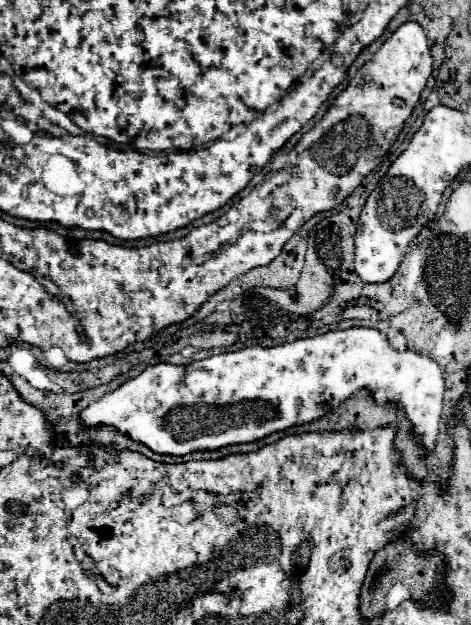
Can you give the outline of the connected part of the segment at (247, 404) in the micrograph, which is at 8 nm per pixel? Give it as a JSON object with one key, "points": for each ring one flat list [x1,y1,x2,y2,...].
{"points":[[373,328,327,332,323,336,295,340,275,348,249,346,237,352,197,360,187,366,155,364,129,382,121,384,117,390,89,404,79,414,79,422,81,428,111,426,113,430,127,434,131,440,147,446,155,454,185,456,191,452,219,450,229,444,257,442,291,426,319,420,327,414,327,410,341,406,347,398,363,388,371,392,371,398,377,404,393,404,399,410,405,410,405,416,411,422,411,438,427,452,435,450,445,392,443,370,429,354,419,354,415,350,395,350,387,342,385,334]]}

